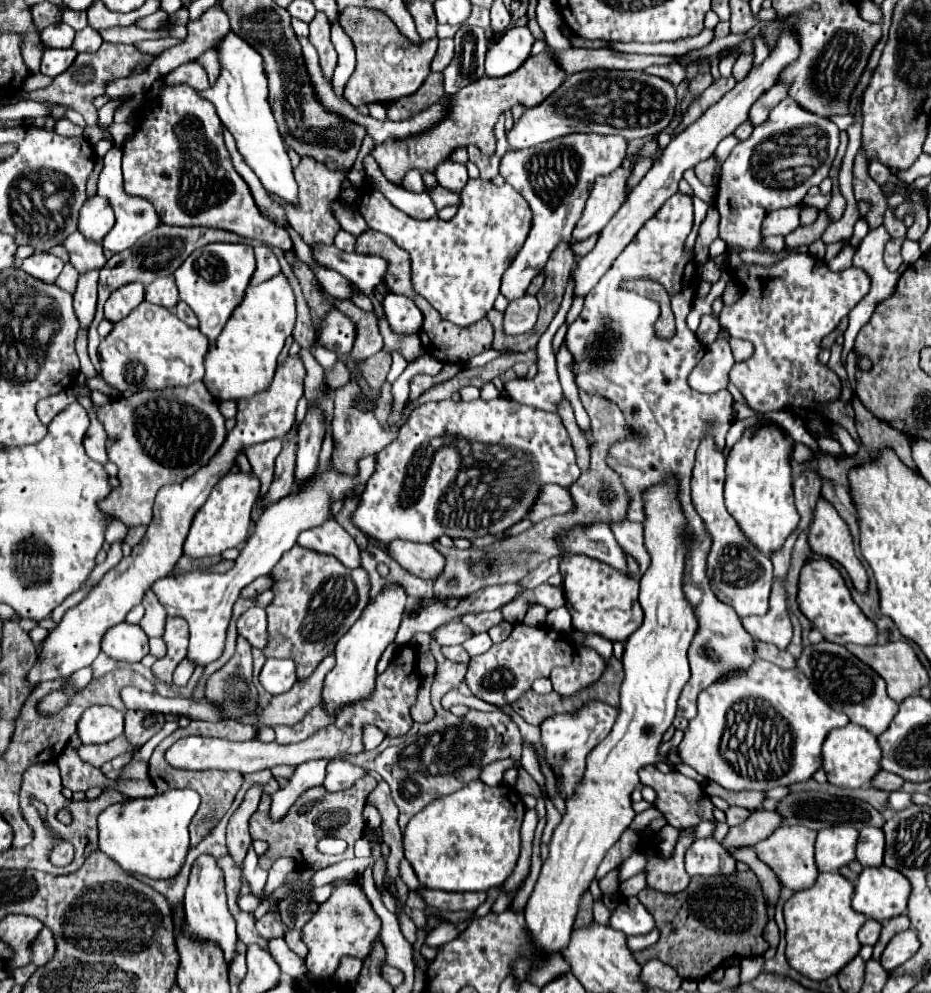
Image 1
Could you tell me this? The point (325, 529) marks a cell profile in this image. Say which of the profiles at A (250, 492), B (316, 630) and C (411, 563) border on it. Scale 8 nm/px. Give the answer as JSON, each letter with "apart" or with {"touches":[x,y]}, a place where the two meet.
{"A":"apart","B":{"touches":[330,555]},"C":"apart"}

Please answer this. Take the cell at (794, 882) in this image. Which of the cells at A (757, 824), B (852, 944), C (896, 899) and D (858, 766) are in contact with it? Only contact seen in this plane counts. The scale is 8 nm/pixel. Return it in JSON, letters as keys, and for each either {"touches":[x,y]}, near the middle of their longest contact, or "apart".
{"A":{"touches":[766,836]},"B":{"touches":[810,886]},"C":"apart","D":"apart"}

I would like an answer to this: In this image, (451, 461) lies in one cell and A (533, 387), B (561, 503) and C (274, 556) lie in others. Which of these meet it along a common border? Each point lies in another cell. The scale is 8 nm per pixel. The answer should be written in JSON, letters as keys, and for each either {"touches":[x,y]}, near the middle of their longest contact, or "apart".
{"A":{"touches":[533,406]},"B":{"touches":[540,491]},"C":{"touches":[372,474]}}

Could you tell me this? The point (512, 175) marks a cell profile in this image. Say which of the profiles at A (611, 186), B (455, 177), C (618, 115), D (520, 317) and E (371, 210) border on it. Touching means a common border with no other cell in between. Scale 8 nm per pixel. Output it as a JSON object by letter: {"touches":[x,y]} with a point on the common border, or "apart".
{"A":{"touches":[594,184]},"B":"apart","C":{"touches":[568,134]},"D":{"touches":[518,298]},"E":{"touches":[527,235]}}

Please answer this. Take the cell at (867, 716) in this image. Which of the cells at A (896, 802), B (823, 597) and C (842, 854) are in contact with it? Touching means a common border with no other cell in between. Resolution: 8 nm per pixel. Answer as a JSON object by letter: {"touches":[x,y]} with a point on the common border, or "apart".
{"A":"apart","B":{"touches":[834,642]},"C":"apart"}

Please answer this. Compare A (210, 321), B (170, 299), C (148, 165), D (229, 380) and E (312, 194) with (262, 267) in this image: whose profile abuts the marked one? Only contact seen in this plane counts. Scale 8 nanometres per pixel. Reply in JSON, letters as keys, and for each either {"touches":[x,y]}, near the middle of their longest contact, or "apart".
{"A":{"touches":[255,263]},"B":"apart","C":{"touches":[265,244]},"D":{"touches":[265,280]},"E":"apart"}

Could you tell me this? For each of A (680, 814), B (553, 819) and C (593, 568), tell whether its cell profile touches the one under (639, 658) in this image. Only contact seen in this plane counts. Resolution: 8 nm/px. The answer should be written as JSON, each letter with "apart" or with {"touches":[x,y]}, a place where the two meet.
{"A":{"touches":[640,768]},"B":{"touches":[555,828]},"C":{"touches":[641,608]}}

